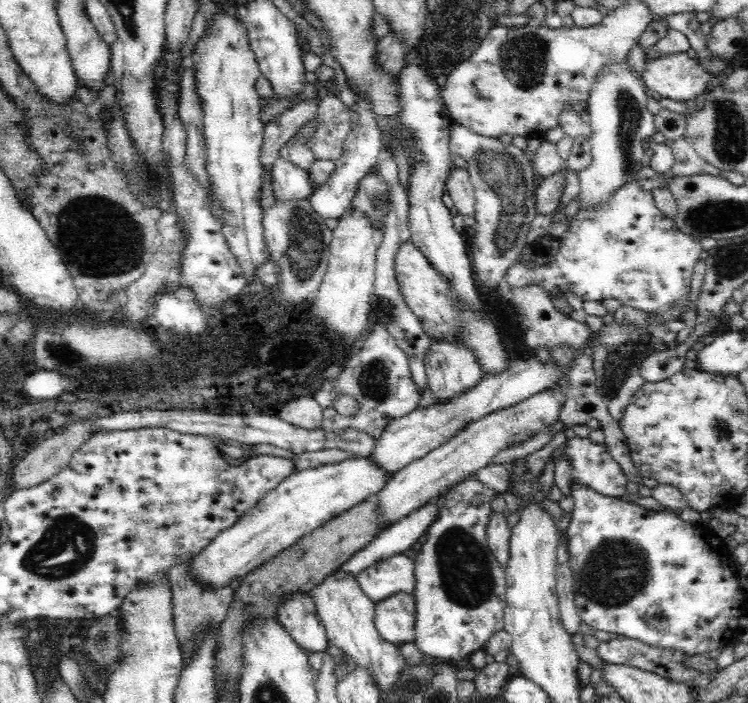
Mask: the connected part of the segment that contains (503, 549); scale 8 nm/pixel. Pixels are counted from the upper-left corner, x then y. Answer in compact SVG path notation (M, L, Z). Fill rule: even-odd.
M490 512L486 526L487 546L498 563L504 567L504 571L507 570L508 560L510 560L510 530L504 515Z

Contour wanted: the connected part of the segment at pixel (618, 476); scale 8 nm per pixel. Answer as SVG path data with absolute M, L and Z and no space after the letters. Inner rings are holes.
M576 435L562 444L561 456L555 460L562 460L562 458L566 458L572 467L571 484L585 484L588 488L604 496L624 497L628 495L627 476L618 461L614 460L614 457L608 452L605 444L594 443L589 437L581 438Z

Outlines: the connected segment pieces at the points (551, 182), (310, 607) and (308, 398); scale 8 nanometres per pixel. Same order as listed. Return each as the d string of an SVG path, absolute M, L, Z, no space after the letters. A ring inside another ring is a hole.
M562 168L554 174L542 178L537 183L534 192L537 213L540 215L554 213L560 204L559 201L564 188L566 188L566 176Z
M288 594L278 603L278 618L290 638L308 651L324 652L328 640L325 627L318 617L315 602L309 594Z
M312 394L296 397L296 400L283 406L277 416L294 426L305 429L314 430L322 427L322 407Z

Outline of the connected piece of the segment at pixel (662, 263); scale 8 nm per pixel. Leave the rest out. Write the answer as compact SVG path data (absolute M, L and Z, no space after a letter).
M638 181L622 184L614 194L604 198L604 203L594 211L579 210L571 220L568 230L559 236L559 250L554 261L531 266L519 260L508 268L506 280L510 286L520 288L528 283L540 285L548 292L558 288L565 294L573 292L585 300L617 298L622 305L638 308L644 312L658 312L669 304L680 300L690 292L692 273L696 262L700 260L703 248L700 238L686 236L657 207L650 190L643 190Z

